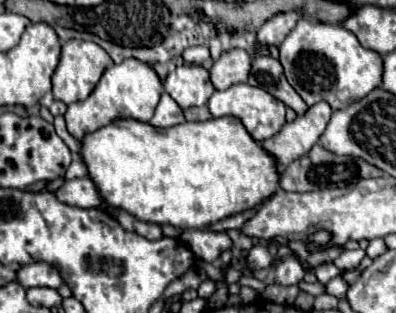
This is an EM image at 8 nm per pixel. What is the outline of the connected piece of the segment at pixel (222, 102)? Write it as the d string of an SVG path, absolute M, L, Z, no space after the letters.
M247 83L233 85L231 89L225 91L215 91L209 99L209 111L213 117L223 117L223 115L233 115L243 121L247 131L255 141L265 141L267 137L273 137L283 125L285 125L285 105L275 99L271 93L263 91L261 87L251 87Z

